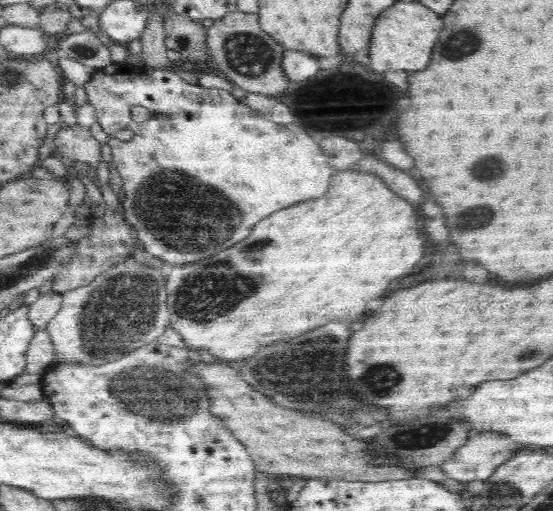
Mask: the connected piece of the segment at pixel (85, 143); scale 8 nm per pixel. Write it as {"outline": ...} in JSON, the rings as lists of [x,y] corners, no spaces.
{"outline":[[[66,126],[53,137],[55,145],[55,155],[61,159],[81,161],[90,164],[96,169],[98,163],[102,161],[100,156],[100,142],[96,140],[88,128],[78,126]]]}

